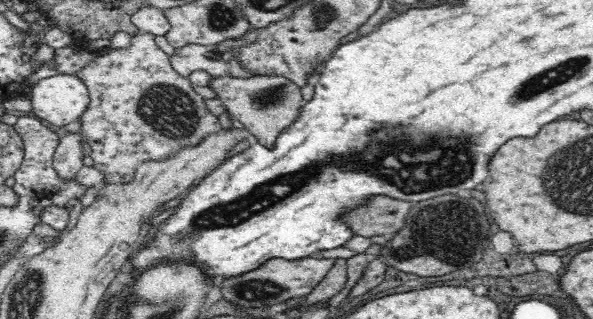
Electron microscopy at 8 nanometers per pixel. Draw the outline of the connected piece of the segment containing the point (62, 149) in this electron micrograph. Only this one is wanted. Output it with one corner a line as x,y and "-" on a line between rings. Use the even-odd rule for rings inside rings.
62,133
53,155
53,166
61,179
75,179
76,173
83,166
83,152
80,133

